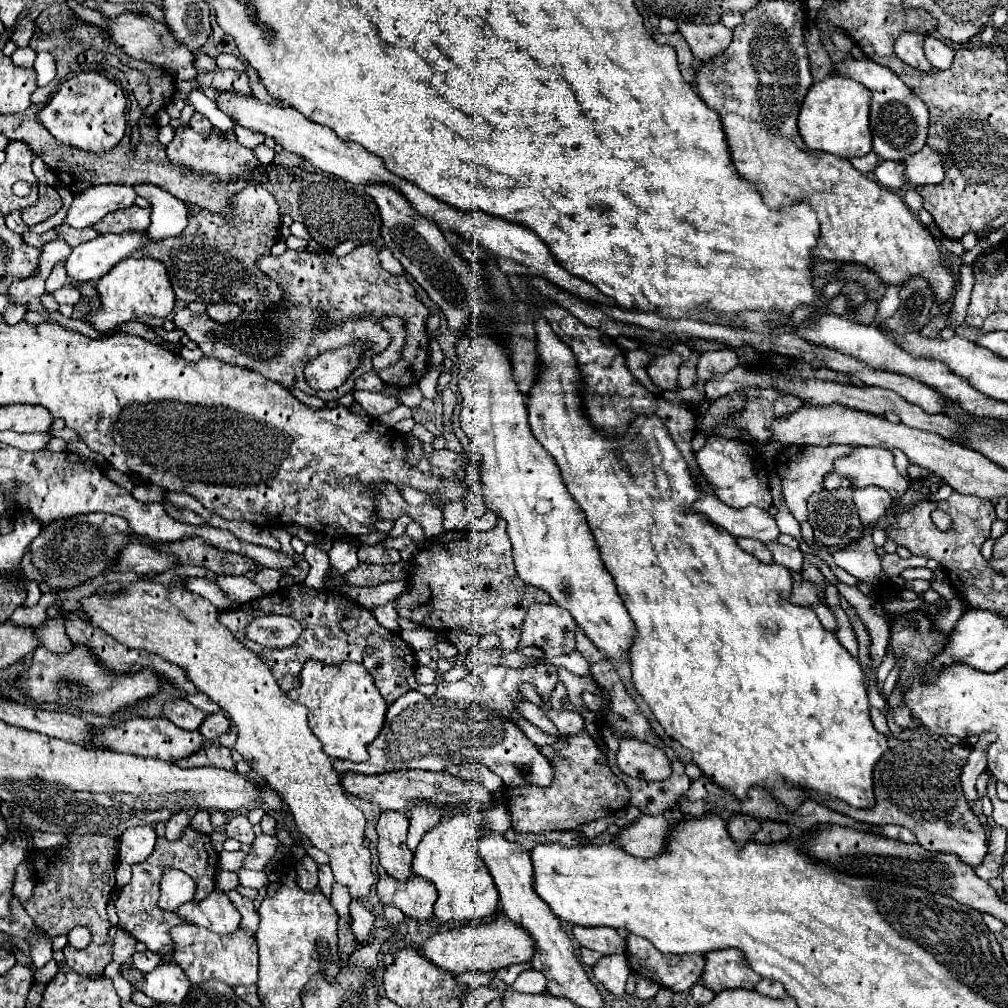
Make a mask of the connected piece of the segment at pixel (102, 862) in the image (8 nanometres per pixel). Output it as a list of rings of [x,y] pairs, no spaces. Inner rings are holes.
[[[69,834],[67,844],[31,850],[29,858],[35,862],[39,882],[35,882],[31,898],[23,904],[27,914],[41,926],[49,936],[69,934],[75,926],[85,926],[91,932],[91,944],[85,950],[71,946],[63,948],[65,964],[69,970],[85,976],[101,976],[105,966],[111,962],[113,940],[107,932],[111,928],[105,904],[115,886],[115,864],[117,864],[117,842],[119,838],[101,834]]]

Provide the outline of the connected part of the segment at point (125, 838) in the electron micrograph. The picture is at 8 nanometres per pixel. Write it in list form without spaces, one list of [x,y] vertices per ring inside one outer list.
[[[135,826],[121,834],[119,860],[123,864],[145,862],[155,848],[155,826]]]

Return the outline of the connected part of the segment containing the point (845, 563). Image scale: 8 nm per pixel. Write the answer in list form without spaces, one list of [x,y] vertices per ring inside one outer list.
[[[869,526],[863,528],[863,536],[857,542],[851,542],[849,548],[837,548],[833,552],[833,560],[839,568],[847,570],[861,582],[879,584],[885,582],[885,570],[881,566],[881,556],[875,552],[877,546],[871,540]]]

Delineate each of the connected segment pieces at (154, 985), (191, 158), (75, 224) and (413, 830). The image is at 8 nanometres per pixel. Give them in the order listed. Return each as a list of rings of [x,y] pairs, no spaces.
[[[173,962],[159,964],[153,972],[143,974],[133,966],[125,964],[121,976],[135,988],[153,998],[155,1002],[163,1004],[181,1004],[185,994],[189,992],[189,978],[181,972],[181,968]]]
[[[189,126],[177,128],[175,138],[167,146],[167,156],[169,156],[169,160],[173,160],[177,164],[185,164],[187,168],[191,168],[197,174],[211,172],[211,174],[217,174],[221,180],[233,180],[233,178],[249,180],[253,176],[255,168],[259,168],[259,162],[257,162],[253,150],[241,146],[235,140],[235,134],[233,132],[227,132],[225,138],[217,136],[215,130],[211,130],[209,136],[201,136],[195,130],[191,130]]]
[[[101,184],[79,192],[67,210],[65,224],[71,228],[85,228],[99,222],[105,214],[119,208],[133,206],[137,194],[125,184]]]
[[[419,802],[419,804],[415,804],[413,808],[409,808],[407,814],[409,814],[409,820],[411,820],[407,844],[409,844],[409,850],[415,852],[417,844],[419,844],[421,838],[423,838],[423,834],[425,834],[429,828],[437,826],[437,822],[439,822],[443,816],[451,814],[451,810],[441,808],[441,806],[433,806],[433,804],[427,804],[427,802]]]

